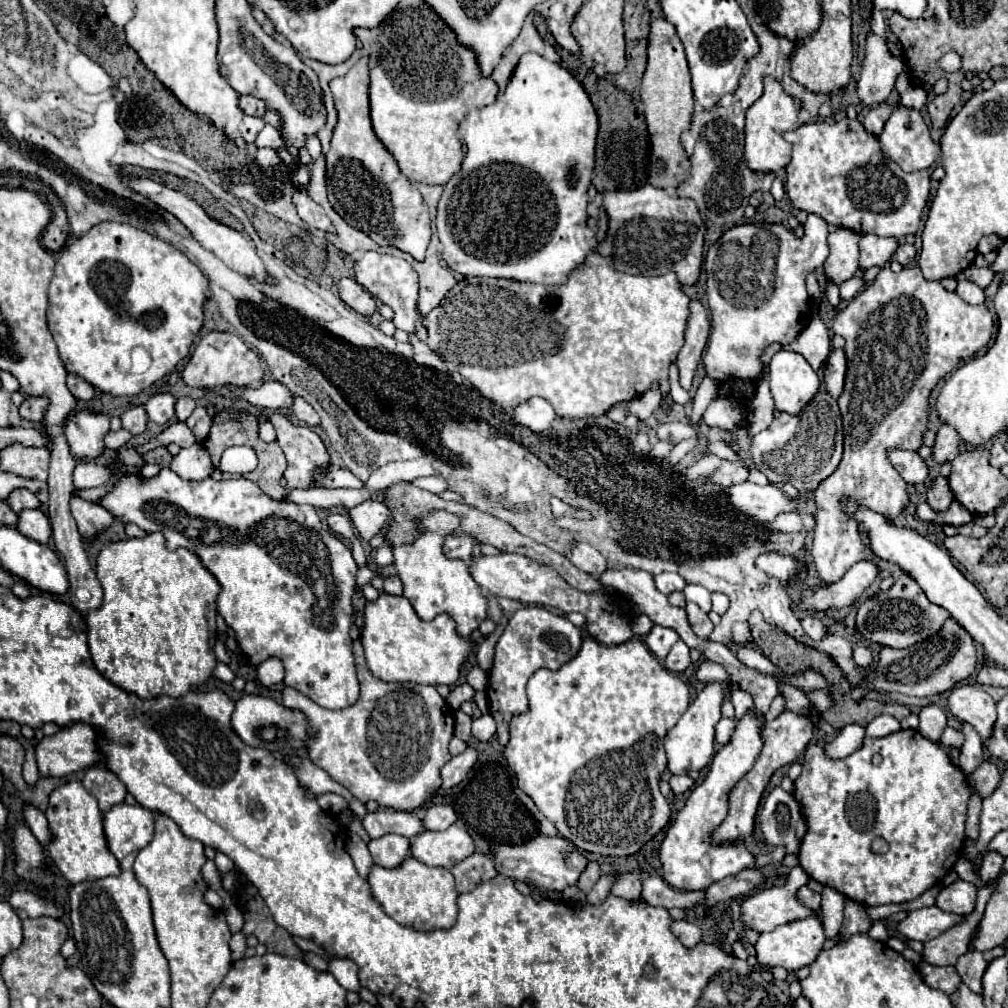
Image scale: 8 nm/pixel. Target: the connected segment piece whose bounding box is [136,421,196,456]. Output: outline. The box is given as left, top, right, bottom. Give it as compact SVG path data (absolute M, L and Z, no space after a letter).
M176 421L176 423L168 425L158 437L154 437L154 439L150 439L148 443L138 446L136 451L142 456L148 449L166 447L166 445L170 445L170 443L176 443L176 445L180 445L180 447L190 447L190 445L196 443L196 437L194 437L192 431L186 427L186 423Z

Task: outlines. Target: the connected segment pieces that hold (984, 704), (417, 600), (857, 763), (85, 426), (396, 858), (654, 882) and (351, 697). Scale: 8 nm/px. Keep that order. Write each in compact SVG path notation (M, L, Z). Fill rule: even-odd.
M958 685L948 695L948 705L952 715L960 721L970 723L978 735L986 741L992 737L996 721L996 703L976 685Z
M428 511L420 519L412 519L418 537L394 549L394 567L404 585L404 597L416 613L450 613L458 623L458 633L468 637L488 617L488 601L480 585L472 579L470 563L446 557L442 545L446 537L460 527L460 517L448 511Z
M912 729L882 739L866 737L864 745L846 759L828 759L820 745L808 745L802 775L794 783L794 797L808 823L798 853L800 865L814 881L864 905L912 901L942 881L960 859L966 841L966 807L972 793L974 787L968 783L966 773L950 761L948 753ZM874 753L882 755L880 765L872 765ZM874 837L882 837L890 845L888 853L872 853L870 843Z
M76 411L66 421L66 439L76 461L94 461L106 453L104 437L110 431L110 419L102 413Z
M384 835L380 839L372 839L368 849L376 865L394 869L410 855L410 839L400 835Z
M650 877L644 881L642 899L656 907L678 907L682 911L692 909L696 905L704 905L704 891L674 891L660 877Z
M164 467L160 471L158 477L152 479L136 479L132 475L124 477L114 491L110 491L100 505L104 509L108 509L116 519L122 519L126 523L136 523L140 529L144 529L146 533L154 533L160 531L166 537L166 545L168 549L178 549L178 547L186 547L190 551L194 551L202 563L206 565L206 569L210 573L214 573L214 577L220 581L222 585L222 593L218 595L218 613L224 617L226 625L234 629L236 639L240 643L240 647L244 649L244 653L248 655L250 663L260 665L262 661L266 661L268 657L278 657L284 667L286 667L286 677L284 683L288 687L294 687L298 691L302 691L304 695L308 695L312 701L316 701L318 705L322 705L324 709L344 709L348 705L352 705L358 699L358 679L356 679L356 669L354 669L354 657L352 657L352 639L350 639L350 627L354 621L354 607L352 607L352 595L354 595L354 577L356 577L356 563L352 559L350 549L320 521L316 509L312 505L296 505L290 501L274 501L268 495L264 495L258 485L254 485L254 481L250 479L232 479L232 481L214 481L212 477L200 479L200 481L184 481L180 479L176 473L172 473L168 467ZM208 525L208 531L202 533L202 527Z

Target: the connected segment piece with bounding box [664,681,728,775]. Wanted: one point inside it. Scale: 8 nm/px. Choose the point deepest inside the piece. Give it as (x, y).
(691, 742)

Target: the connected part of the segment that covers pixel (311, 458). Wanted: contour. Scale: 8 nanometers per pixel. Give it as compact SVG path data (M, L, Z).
M272 415L270 423L278 433L278 443L286 455L288 469L284 473L288 489L306 489L312 485L312 471L330 463L330 455L322 439L306 425L296 425L284 415Z

